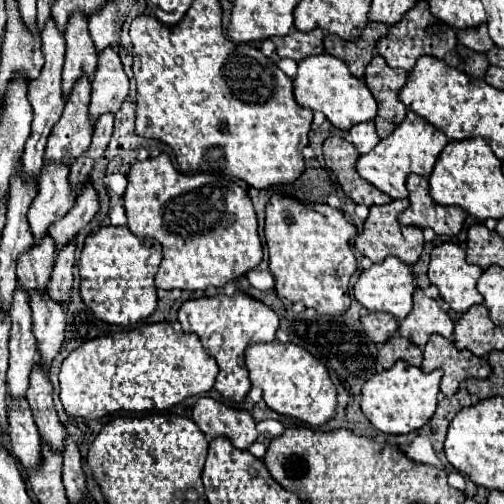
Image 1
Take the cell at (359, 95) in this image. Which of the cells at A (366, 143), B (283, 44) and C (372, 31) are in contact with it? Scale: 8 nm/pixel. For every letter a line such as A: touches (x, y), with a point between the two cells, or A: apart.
A: touches (359, 122)
B: touches (310, 56)
C: touches (345, 64)

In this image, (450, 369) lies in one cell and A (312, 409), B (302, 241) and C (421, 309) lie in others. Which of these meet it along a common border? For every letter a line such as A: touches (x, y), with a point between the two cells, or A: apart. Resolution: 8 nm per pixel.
A: apart
B: apart
C: touches (437, 334)

